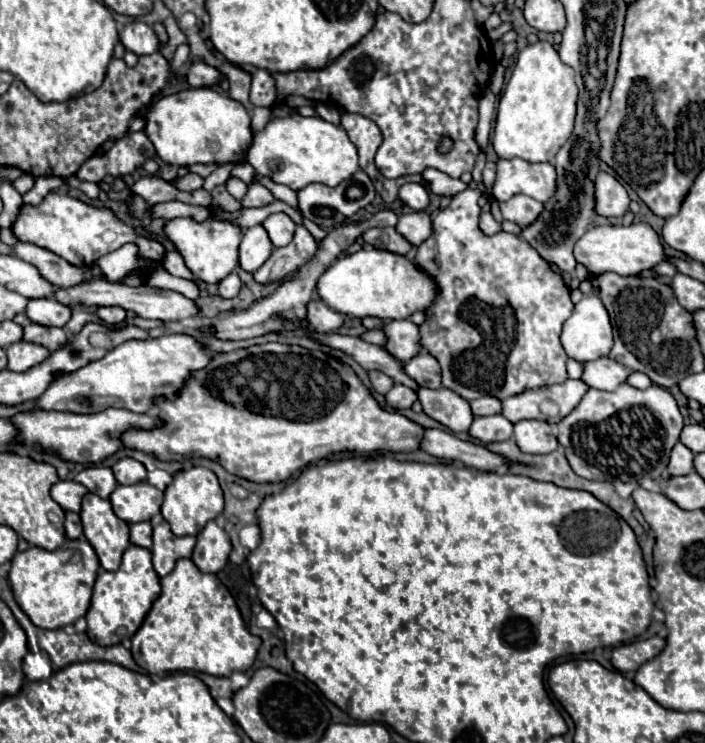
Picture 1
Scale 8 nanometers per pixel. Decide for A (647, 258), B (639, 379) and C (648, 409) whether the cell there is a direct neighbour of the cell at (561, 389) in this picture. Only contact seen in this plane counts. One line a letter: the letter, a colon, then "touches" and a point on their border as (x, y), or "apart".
A: apart
B: apart
C: touches (572, 408)

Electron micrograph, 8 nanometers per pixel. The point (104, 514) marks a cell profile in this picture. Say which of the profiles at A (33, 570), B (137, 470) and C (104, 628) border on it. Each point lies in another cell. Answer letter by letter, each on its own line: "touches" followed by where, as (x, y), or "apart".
A: touches (93, 550)
B: apart
C: touches (119, 563)

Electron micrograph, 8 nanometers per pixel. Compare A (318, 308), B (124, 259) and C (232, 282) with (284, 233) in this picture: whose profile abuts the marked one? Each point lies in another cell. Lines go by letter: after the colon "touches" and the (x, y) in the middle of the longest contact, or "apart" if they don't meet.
A: apart
B: apart
C: apart

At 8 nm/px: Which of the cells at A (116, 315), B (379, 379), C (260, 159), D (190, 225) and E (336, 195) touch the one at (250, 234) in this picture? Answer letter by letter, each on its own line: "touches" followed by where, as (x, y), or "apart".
A: apart
B: apart
C: apart
D: touches (238, 248)
E: apart

